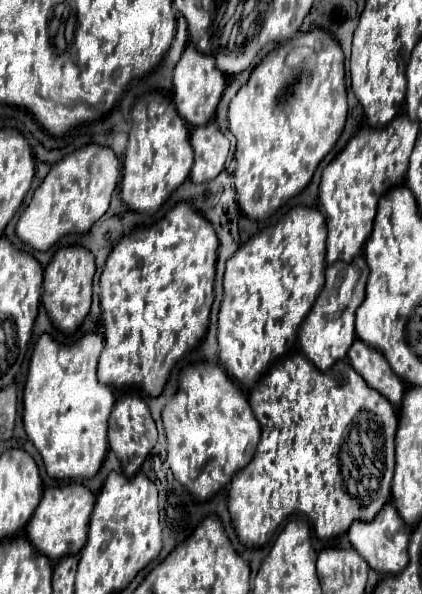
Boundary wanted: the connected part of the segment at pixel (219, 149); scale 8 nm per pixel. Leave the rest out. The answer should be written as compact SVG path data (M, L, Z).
M213 124L199 126L191 134L191 146L195 150L195 162L191 168L191 180L203 184L213 180L221 170L229 154L229 140Z

